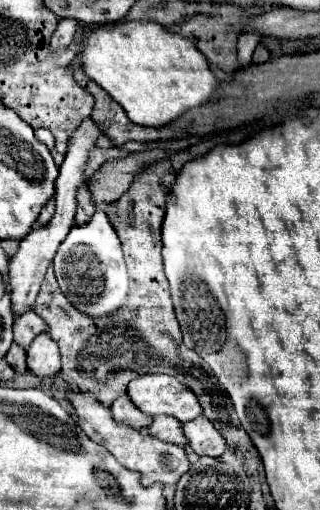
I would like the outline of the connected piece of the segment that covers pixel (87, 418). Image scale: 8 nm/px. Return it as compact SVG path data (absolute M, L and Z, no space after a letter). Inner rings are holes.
M69 393L67 399L73 403L75 413L79 417L79 425L89 435L89 439L101 443L123 467L127 467L131 471L139 471L141 473L141 483L145 487L149 487L157 481L175 485L181 479L181 475L191 467L191 463L187 459L187 453L185 453L185 447L159 441L159 439L147 435L145 431L137 431L137 429L131 429L127 425L115 423L109 409L105 409L101 403L97 403L97 399L93 395L89 395L89 393Z

